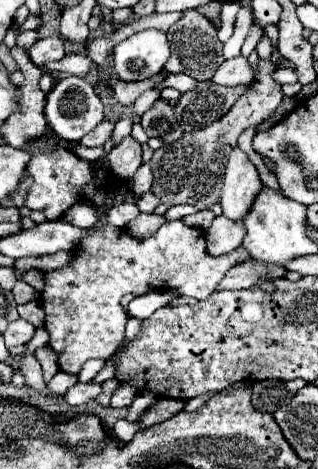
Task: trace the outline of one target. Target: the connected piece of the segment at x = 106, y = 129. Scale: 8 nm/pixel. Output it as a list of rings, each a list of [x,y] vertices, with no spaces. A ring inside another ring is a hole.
[[[102,120],[90,134],[86,134],[80,142],[82,142],[84,146],[104,146],[104,142],[112,136],[112,130],[114,130],[114,122]]]

